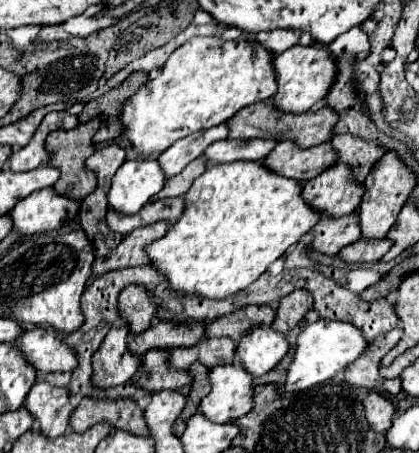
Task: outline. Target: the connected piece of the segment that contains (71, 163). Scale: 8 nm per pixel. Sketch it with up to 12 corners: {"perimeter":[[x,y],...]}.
{"perimeter":[[101,119],[53,131],[51,167],[61,171],[55,191],[81,201],[97,175],[85,167],[95,153]]}

